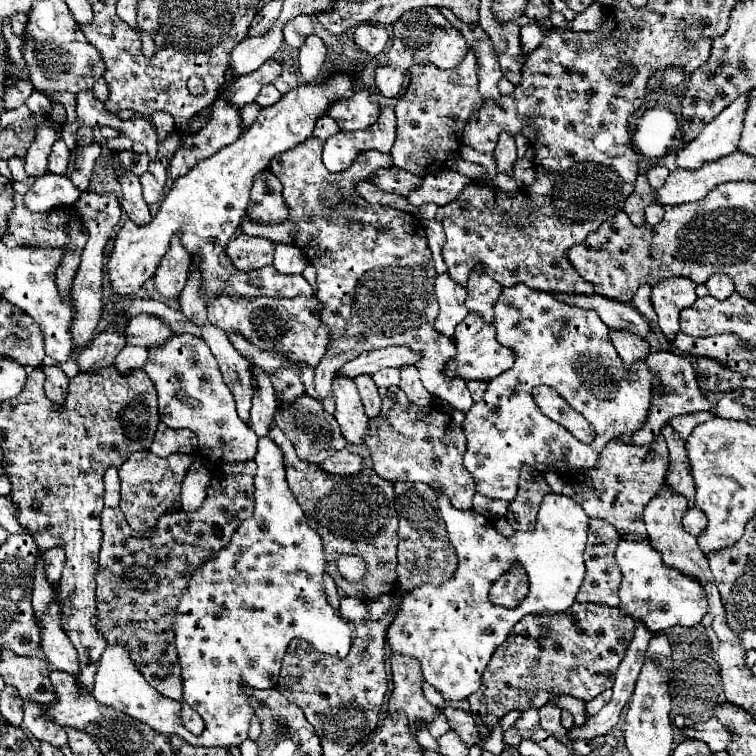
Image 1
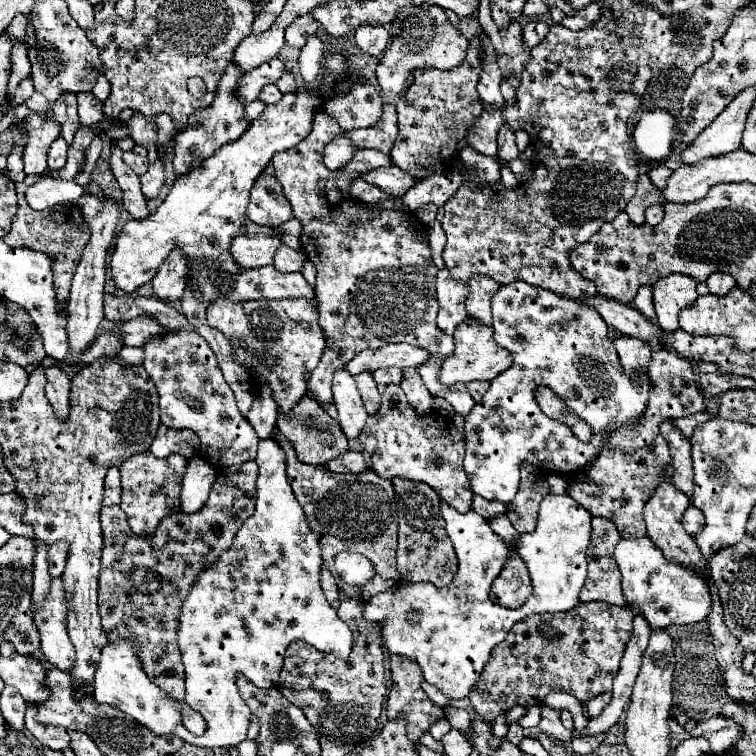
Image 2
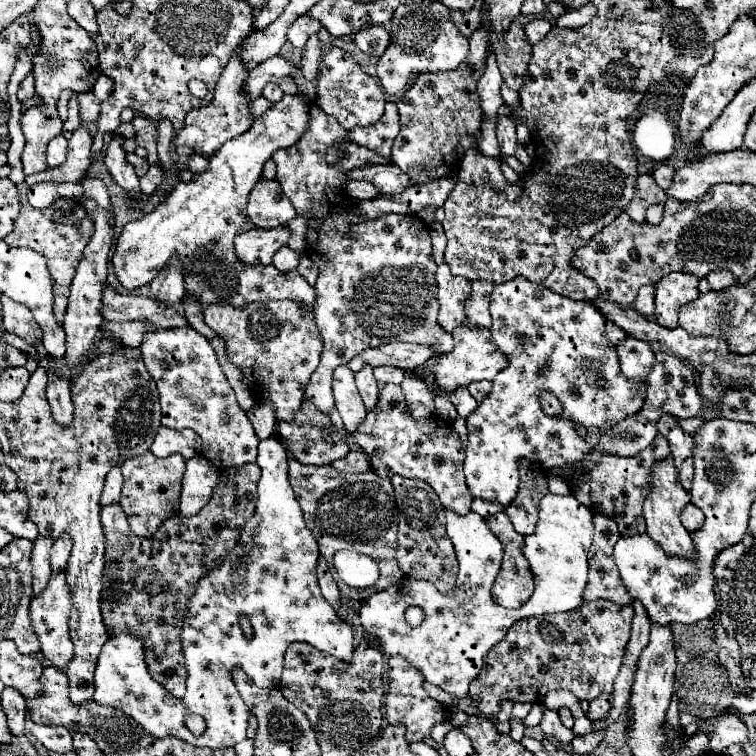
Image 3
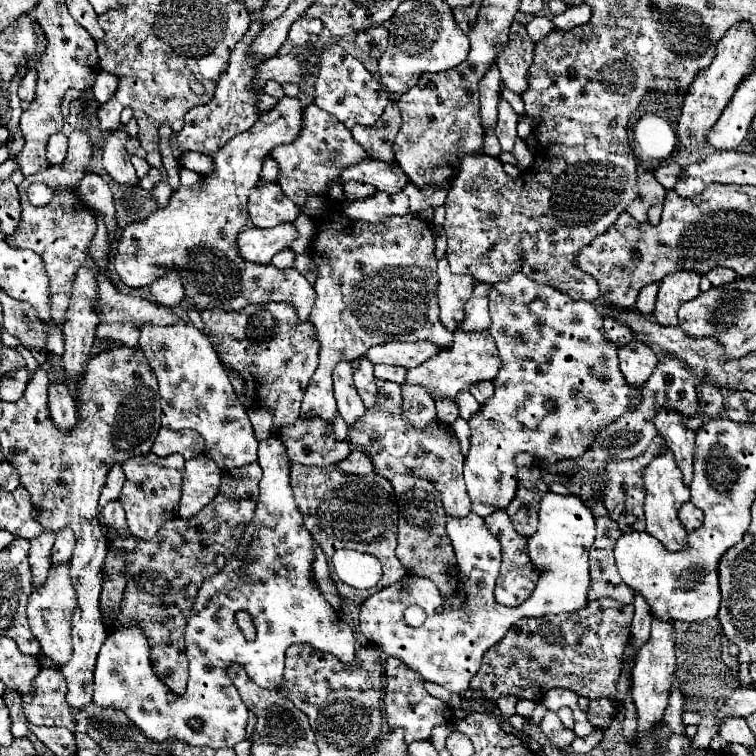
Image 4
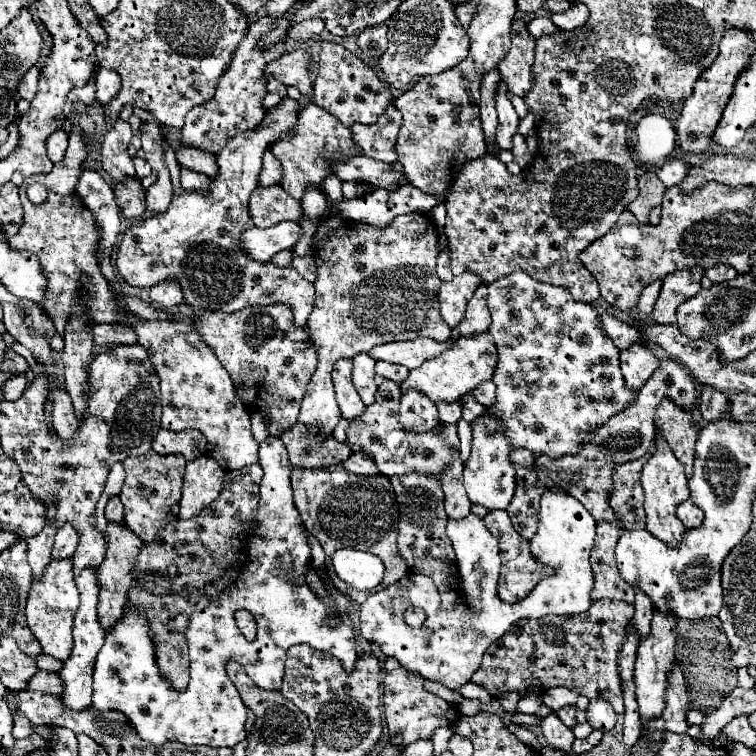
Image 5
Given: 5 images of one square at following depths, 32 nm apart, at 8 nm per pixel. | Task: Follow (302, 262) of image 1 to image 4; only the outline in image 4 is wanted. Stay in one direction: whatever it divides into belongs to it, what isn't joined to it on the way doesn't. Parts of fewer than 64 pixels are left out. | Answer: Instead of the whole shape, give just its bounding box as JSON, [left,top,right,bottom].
[272,250,294,268]

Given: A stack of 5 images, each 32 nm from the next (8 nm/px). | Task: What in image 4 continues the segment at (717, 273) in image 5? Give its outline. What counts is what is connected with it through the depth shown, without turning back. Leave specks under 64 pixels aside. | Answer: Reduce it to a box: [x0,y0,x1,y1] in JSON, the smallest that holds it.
[706,268,736,286]

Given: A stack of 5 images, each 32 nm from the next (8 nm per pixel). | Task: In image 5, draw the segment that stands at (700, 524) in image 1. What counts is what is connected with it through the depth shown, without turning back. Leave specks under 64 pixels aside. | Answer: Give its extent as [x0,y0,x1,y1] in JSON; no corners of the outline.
[676,500,704,528]

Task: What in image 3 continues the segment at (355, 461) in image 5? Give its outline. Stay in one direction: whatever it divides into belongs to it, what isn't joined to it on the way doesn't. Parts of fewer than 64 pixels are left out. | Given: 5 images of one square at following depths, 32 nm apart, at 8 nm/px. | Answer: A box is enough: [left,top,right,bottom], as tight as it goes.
[332,450,372,474]

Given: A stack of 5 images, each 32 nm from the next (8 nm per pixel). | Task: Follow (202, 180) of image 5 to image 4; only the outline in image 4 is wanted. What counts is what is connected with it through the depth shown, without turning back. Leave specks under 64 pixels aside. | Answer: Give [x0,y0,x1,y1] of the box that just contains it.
[180,168,202,186]

